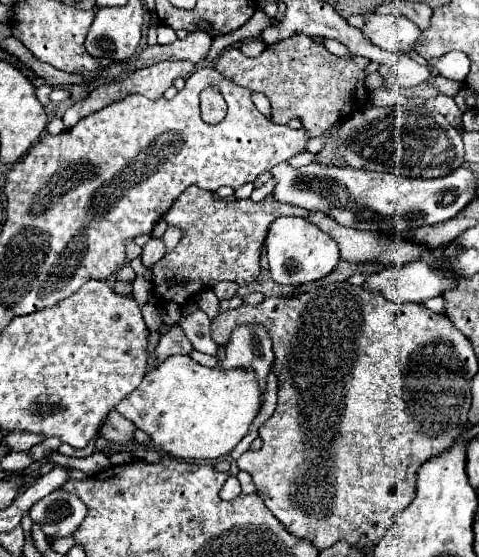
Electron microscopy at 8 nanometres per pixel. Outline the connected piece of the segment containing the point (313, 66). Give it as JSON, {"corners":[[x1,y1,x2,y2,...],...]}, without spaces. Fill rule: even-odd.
{"corners":[[293,35,269,45,259,57,247,57,239,49,227,49,217,59,219,73,269,97,273,123,287,125,287,121,299,119,309,137,323,135,329,127,343,121,365,103,367,65,369,59,365,57,351,55,349,59,343,59,329,53,323,43,315,43,309,35]]}

